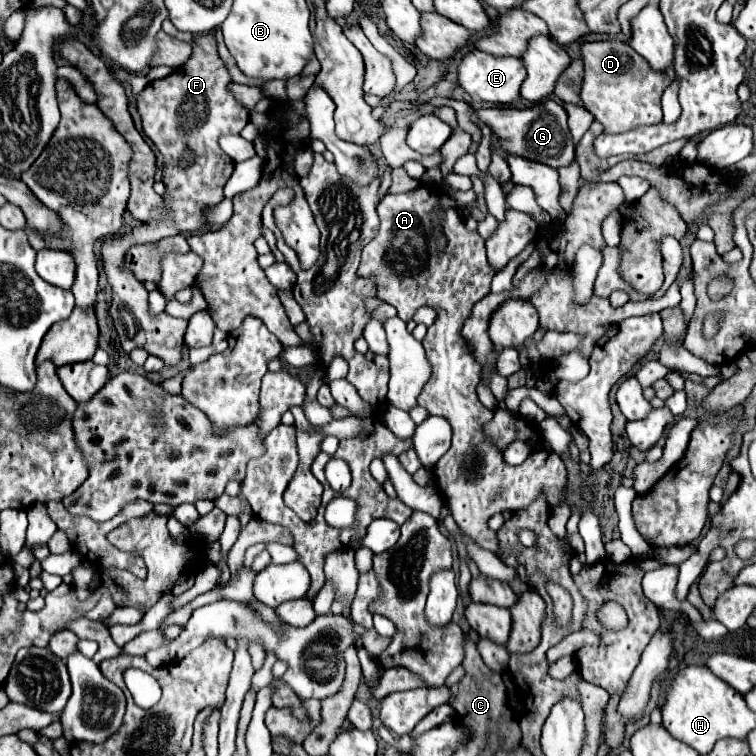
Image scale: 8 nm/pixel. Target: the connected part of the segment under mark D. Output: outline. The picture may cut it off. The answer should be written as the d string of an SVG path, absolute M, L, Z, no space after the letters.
M620 40L582 42L580 54L584 62L580 100L596 122L604 126L604 132L620 134L636 126L662 122L660 96L672 84L672 78L666 72L656 74L656 70L652 70L652 66L648 66L640 54Z

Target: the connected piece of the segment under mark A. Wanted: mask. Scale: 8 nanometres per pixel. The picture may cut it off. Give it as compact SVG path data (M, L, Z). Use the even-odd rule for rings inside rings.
M428 186L416 188L406 194L386 194L378 206L376 206L378 218L380 218L380 230L376 238L364 246L362 250L362 262L358 268L358 274L364 278L374 278L376 282L376 296L382 302L392 304L397 310L400 319L408 322L412 319L416 310L422 306L432 306L436 310L436 322L428 328L426 338L422 340L422 346L426 350L426 358L432 366L432 376L424 384L424 390L420 392L418 404L428 410L428 414L442 416L450 422L452 426L452 448L440 458L440 462L434 466L434 476L438 490L442 496L448 500L448 508L460 526L460 530L468 532L482 548L488 548L496 552L498 548L498 538L496 532L488 530L486 520L492 514L502 513L502 510L522 510L530 502L536 500L536 496L544 490L546 500L550 506L556 506L560 498L560 490L566 486L566 466L562 458L554 452L534 452L534 460L524 460L520 466L508 466L502 458L500 450L494 450L486 444L484 436L478 434L482 432L482 424L492 418L492 410L488 410L476 394L476 386L480 382L480 364L476 364L472 350L468 344L464 344L464 338L460 334L464 320L470 316L472 304L482 300L490 292L490 280L494 278L496 270L492 270L492 264L486 258L486 248L484 248L484 238L478 232L470 232L458 212L458 208L442 208L440 204L440 192ZM434 212L440 212L440 230L446 238L446 246L438 248L436 242L436 228L434 228Z

